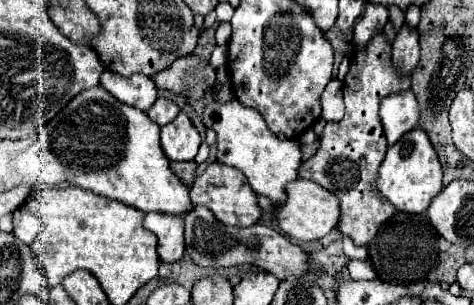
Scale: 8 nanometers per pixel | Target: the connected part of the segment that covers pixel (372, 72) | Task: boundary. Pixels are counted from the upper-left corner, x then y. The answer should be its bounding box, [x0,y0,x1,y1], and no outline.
[300,30,410,246]

